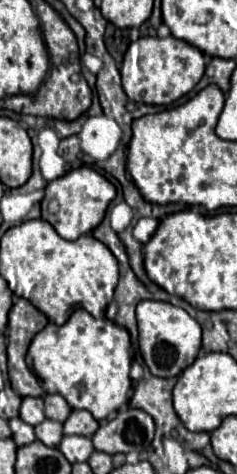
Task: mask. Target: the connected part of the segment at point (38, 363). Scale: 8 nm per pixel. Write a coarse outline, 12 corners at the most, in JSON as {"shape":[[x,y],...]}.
{"shape":[[75,309],[31,341],[47,393],[97,421],[131,389],[129,333]]}

